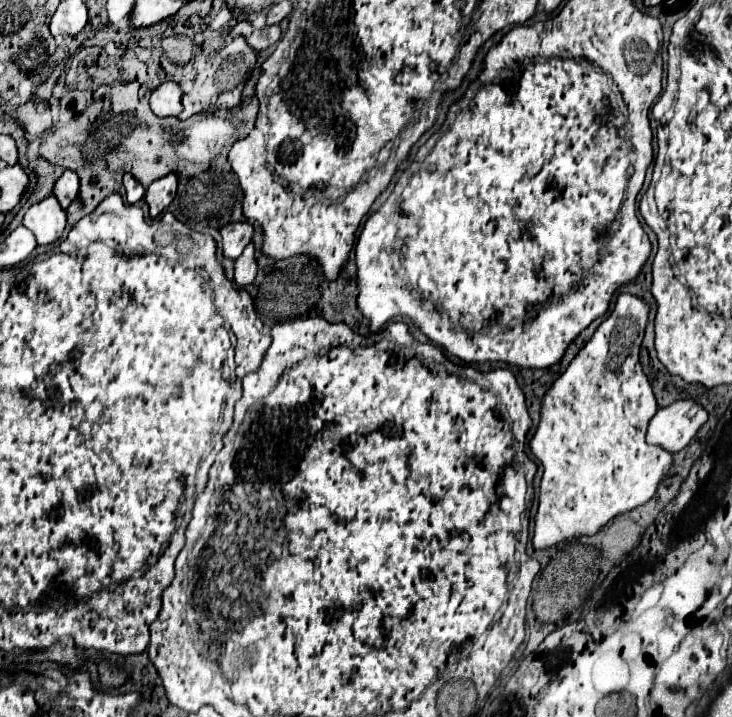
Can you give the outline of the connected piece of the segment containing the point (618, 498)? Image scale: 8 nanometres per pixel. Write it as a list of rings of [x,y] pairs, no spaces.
[[[621,292],[609,318],[603,320],[589,344],[577,354],[563,376],[549,388],[543,400],[541,424],[529,444],[533,456],[545,468],[541,480],[539,510],[535,516],[535,550],[549,548],[577,534],[597,534],[615,516],[651,500],[661,482],[661,476],[671,468],[673,454],[645,442],[647,424],[657,412],[655,394],[639,364],[639,346],[643,342],[649,310],[651,306],[643,298]]]

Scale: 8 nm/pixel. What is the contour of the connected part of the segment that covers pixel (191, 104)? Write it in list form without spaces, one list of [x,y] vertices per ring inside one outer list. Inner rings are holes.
[[[233,38],[225,48],[221,48],[213,58],[207,58],[205,68],[201,68],[195,76],[195,84],[191,92],[183,94],[181,104],[183,110],[177,116],[179,120],[187,120],[193,114],[201,112],[215,112],[215,110],[229,110],[241,102],[241,90],[249,78],[249,72],[257,66],[257,52],[249,48],[245,38]]]

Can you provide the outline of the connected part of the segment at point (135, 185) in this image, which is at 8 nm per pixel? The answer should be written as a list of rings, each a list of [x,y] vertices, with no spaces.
[[[131,174],[123,176],[123,188],[127,192],[127,202],[129,204],[137,204],[143,198],[143,194],[145,194],[145,188]]]

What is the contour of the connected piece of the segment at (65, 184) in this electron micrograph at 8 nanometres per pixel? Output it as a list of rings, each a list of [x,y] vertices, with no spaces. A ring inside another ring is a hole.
[[[65,170],[65,172],[61,174],[61,178],[59,178],[59,180],[55,182],[55,186],[53,186],[53,196],[59,200],[61,208],[67,208],[67,206],[73,202],[73,198],[77,196],[77,192],[79,192],[77,172]]]

